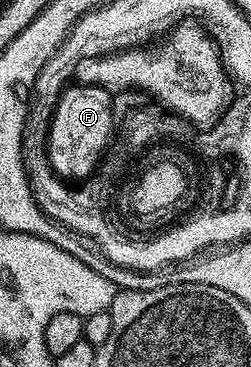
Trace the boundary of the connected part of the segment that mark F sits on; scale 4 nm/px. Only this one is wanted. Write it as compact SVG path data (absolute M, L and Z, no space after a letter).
M75 83L62 93L49 131L49 162L56 176L81 181L99 166L115 129L111 97L112 92L101 85Z

